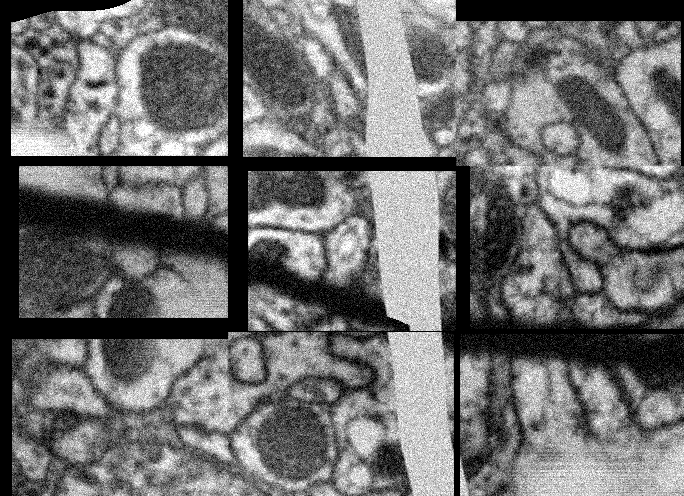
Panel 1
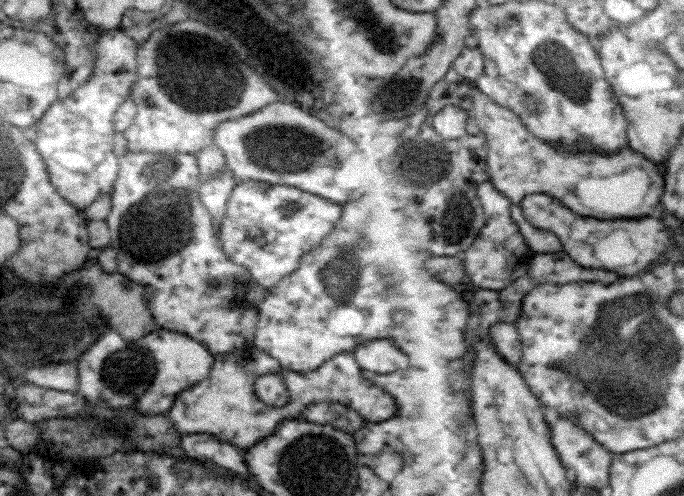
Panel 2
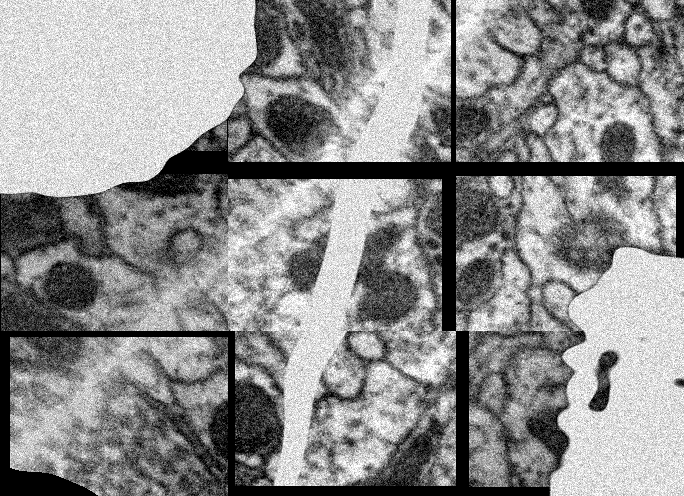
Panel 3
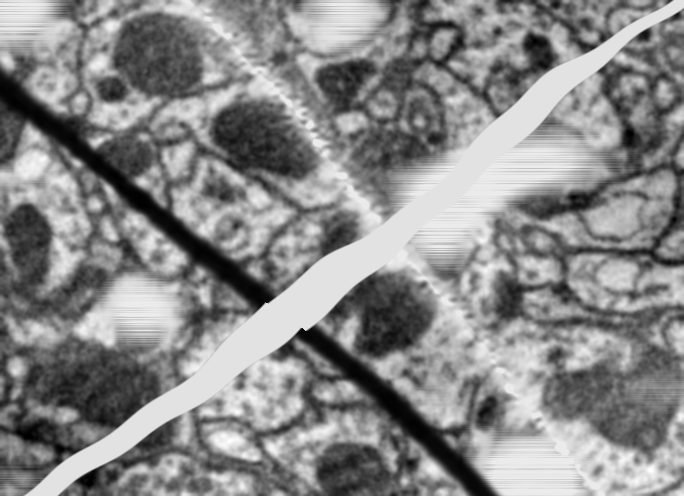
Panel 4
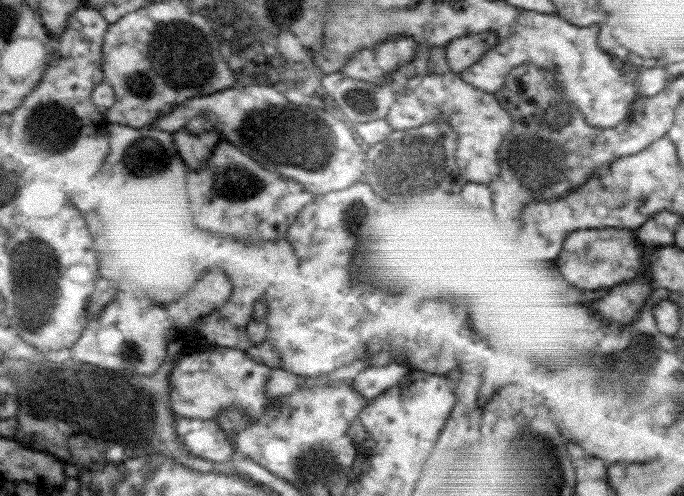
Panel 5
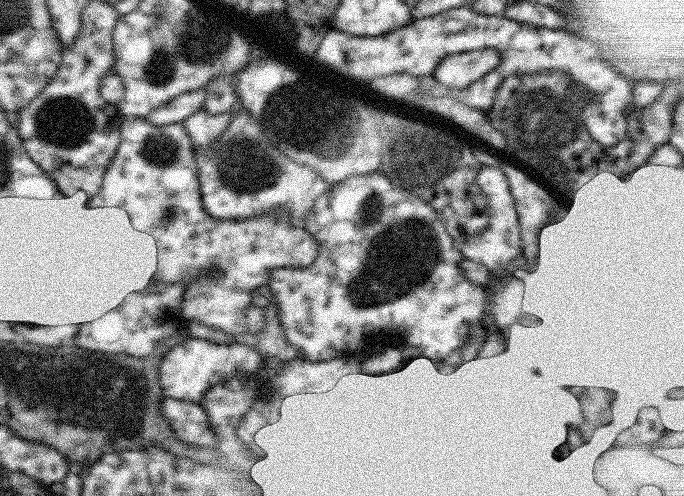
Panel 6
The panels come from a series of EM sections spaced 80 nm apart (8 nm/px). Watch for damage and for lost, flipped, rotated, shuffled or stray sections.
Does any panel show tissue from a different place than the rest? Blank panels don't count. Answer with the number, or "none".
none

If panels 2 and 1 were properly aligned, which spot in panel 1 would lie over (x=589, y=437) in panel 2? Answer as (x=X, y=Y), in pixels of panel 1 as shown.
(x=617, y=412)

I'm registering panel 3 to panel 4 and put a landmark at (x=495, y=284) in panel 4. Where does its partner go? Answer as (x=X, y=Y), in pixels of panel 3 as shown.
(x=502, y=325)

